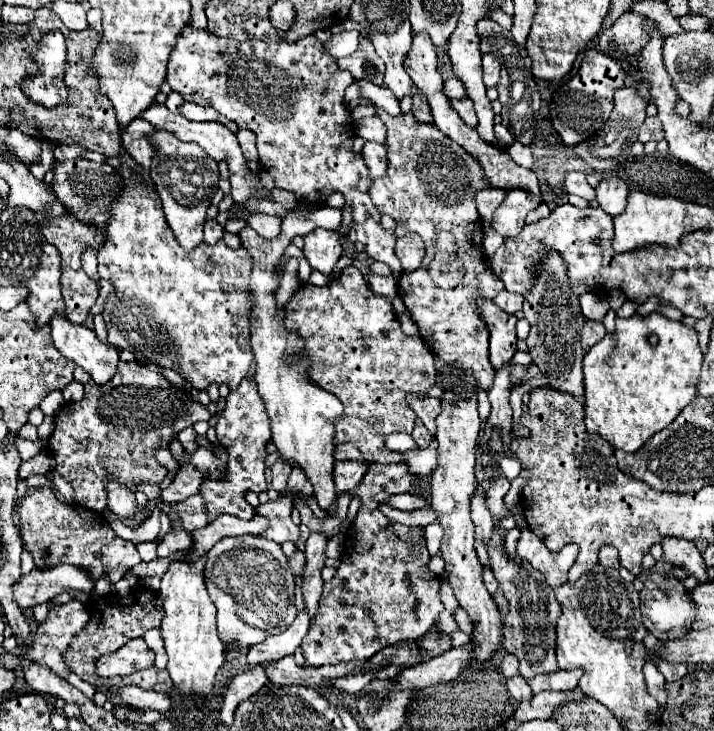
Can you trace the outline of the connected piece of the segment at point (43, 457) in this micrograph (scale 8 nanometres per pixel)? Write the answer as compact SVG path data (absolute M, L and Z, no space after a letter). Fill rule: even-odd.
M40 452L40 454L36 454L34 458L30 458L30 460L26 460L26 462L22 462L20 464L20 468L18 468L18 476L20 478L28 478L28 476L32 476L32 474L48 474L52 468L54 468L56 464L54 464L54 458L48 454L48 452Z

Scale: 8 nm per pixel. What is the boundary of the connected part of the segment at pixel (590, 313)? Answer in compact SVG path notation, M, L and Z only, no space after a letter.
M590 292L580 296L580 306L582 306L582 314L586 320L598 320L598 322L602 322L606 312L610 310L610 304L604 298L590 294Z

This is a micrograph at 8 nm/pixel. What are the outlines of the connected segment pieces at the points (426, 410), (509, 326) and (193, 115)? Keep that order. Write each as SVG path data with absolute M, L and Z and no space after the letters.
M408 396L408 404L410 408L416 412L416 416L424 422L424 426L428 428L428 432L434 436L436 434L436 416L442 410L440 408L440 400L438 398L416 398L416 396Z
M478 300L478 312L490 328L490 364L500 370L516 354L516 316L502 312L492 300Z
M184 102L180 114L186 116L188 120L196 120L196 122L218 122L218 118L220 118L220 112L216 112L214 108L206 108L206 106L190 104L190 102Z

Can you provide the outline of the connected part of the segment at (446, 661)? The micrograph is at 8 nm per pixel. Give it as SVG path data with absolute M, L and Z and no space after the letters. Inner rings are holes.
M470 644L452 648L442 656L436 656L434 660L426 664L418 664L412 668L406 668L400 672L398 686L402 688L428 688L440 682L450 682L456 676L460 676L462 668L466 668L466 656L470 654Z

